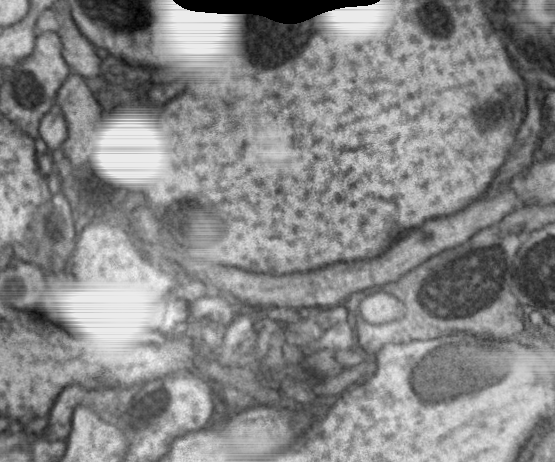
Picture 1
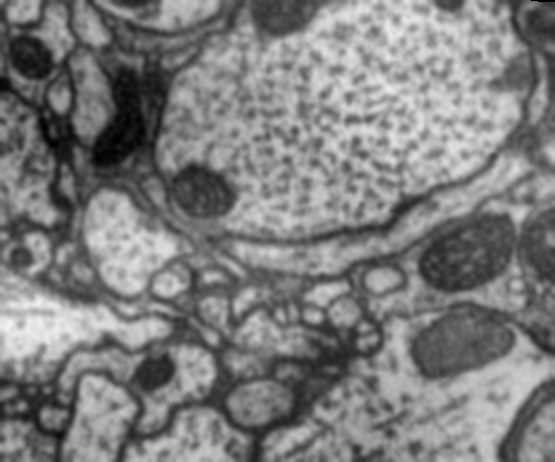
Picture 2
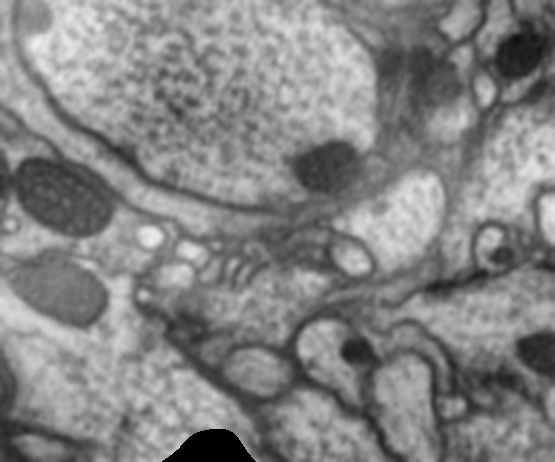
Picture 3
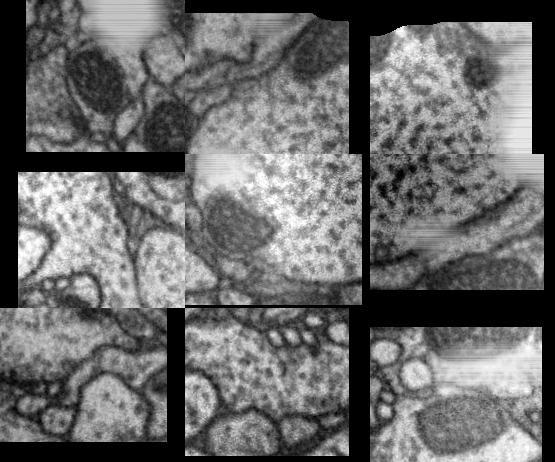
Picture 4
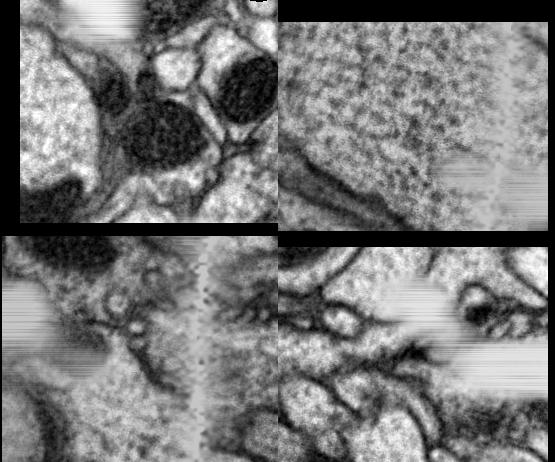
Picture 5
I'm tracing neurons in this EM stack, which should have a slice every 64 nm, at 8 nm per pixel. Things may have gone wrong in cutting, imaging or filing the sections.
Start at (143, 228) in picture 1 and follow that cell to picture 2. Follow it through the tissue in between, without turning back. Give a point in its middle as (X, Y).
(154, 188)

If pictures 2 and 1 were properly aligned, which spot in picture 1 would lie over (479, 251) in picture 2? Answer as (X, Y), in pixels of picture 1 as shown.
(474, 279)

